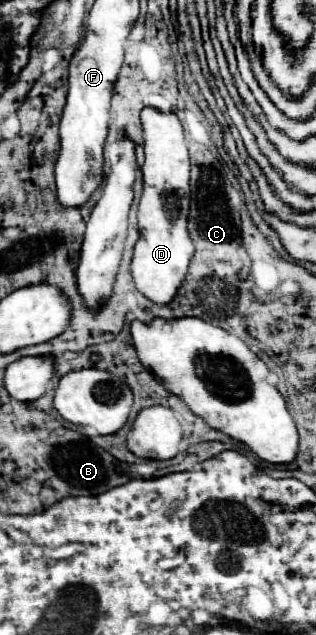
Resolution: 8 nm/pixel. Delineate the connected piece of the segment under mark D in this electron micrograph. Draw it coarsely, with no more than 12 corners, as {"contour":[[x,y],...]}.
{"contour":[[146,106],[136,288],[170,304],[188,272],[190,156]]}

